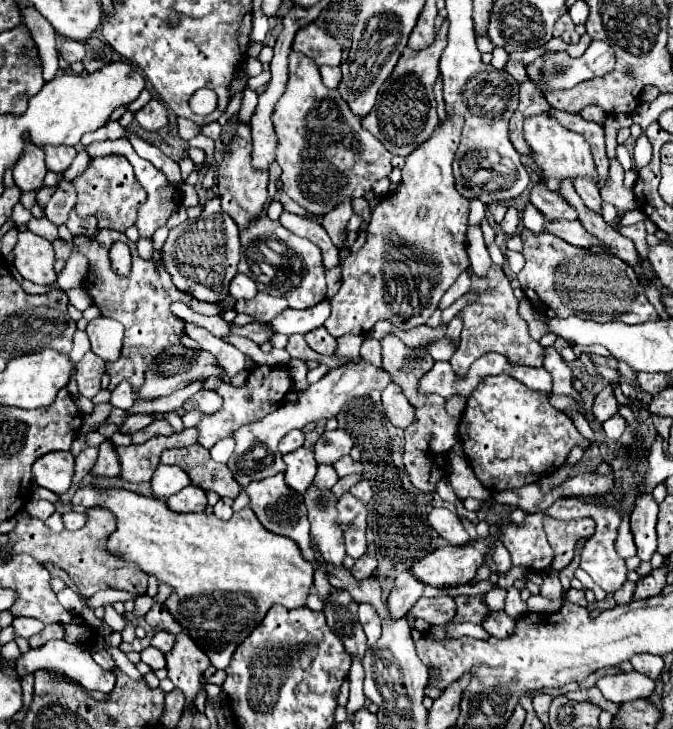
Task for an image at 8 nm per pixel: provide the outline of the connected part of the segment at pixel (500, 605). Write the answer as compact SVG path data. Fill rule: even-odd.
M494 587L482 595L482 603L492 611L500 611L500 609L504 609L504 597L506 597L506 589Z

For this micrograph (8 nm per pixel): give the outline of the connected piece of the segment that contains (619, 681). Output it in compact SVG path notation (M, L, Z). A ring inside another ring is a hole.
M620 673L620 675L608 675L596 681L596 687L600 693L614 703L626 703L642 697L650 697L654 691L654 681L640 673Z

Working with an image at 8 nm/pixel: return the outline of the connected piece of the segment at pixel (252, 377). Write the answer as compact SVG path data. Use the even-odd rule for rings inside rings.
M254 365L250 369L248 379L240 387L234 387L232 383L224 383L224 381L218 381L218 379L206 379L204 385L202 385L202 389L216 391L224 399L222 407L216 413L204 415L200 419L200 423L196 425L196 429L198 429L198 443L202 447L210 449L218 439L230 437L230 433L236 427L246 425L246 423L256 421L256 419L262 419L270 411L278 409L280 403L282 403L282 399L284 399L284 395L292 389L292 377L290 377L290 367L288 365L274 365L274 367Z

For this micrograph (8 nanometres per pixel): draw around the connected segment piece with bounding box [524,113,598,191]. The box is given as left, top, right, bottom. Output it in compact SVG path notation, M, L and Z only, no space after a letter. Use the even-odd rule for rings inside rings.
M540 113L540 115L528 117L524 121L524 139L532 147L534 163L542 169L542 173L546 177L546 187L550 191L558 191L560 181L564 177L574 179L578 175L588 175L594 181L598 181L598 175L594 171L594 159L592 159L592 153L590 153L590 147L588 147L586 139L582 135L562 127L552 115Z

